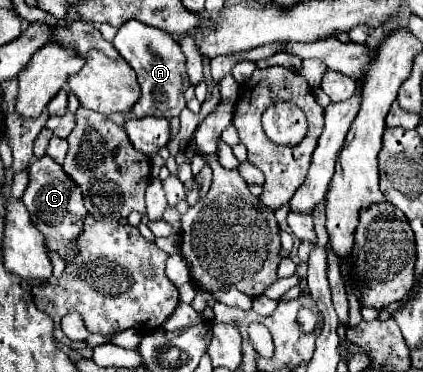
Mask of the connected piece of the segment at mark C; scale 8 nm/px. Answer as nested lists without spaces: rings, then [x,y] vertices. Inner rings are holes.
[[[51,156],[33,160],[27,174],[29,184],[23,194],[23,204],[31,214],[31,222],[43,232],[49,250],[57,252],[69,264],[77,258],[77,238],[83,230],[83,218],[87,216],[81,190],[75,186],[75,182],[71,182],[71,178],[67,178],[67,174],[63,174],[63,168]]]

